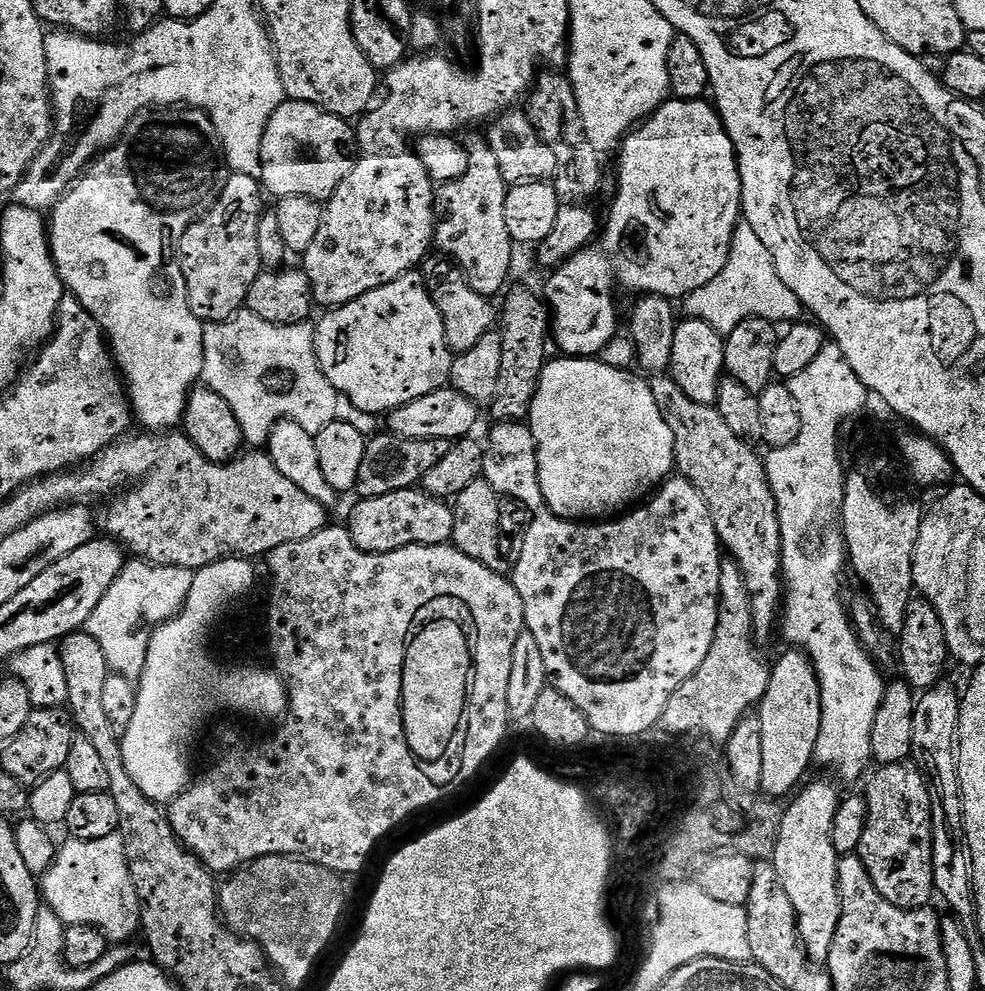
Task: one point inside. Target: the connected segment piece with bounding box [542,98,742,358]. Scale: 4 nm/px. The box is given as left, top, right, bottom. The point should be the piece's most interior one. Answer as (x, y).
(678, 205)

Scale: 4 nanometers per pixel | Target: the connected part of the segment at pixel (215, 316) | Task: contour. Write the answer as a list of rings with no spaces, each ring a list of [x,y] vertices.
[[[232,172],[226,182],[226,190],[218,198],[218,202],[203,218],[196,220],[182,234],[178,255],[182,274],[186,278],[186,290],[190,298],[190,310],[205,325],[220,324],[230,320],[247,305],[250,286],[254,286],[254,278],[262,271],[260,251],[258,250],[258,224],[264,217],[265,189],[255,176],[247,176],[241,172]]]

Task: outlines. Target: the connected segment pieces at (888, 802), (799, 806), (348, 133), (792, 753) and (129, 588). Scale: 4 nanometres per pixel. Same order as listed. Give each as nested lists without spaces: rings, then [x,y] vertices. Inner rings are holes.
[[[911,762],[902,764],[885,764],[871,773],[872,781],[868,784],[866,799],[868,817],[866,830],[862,830],[859,856],[870,874],[870,882],[886,902],[899,908],[927,908],[933,903],[934,874],[932,873],[932,807],[930,794],[922,774]]]
[[[810,784],[801,787],[791,801],[793,804],[783,809],[771,862],[778,870],[778,878],[782,878],[782,886],[786,886],[786,894],[790,894],[790,902],[794,902],[800,943],[809,961],[824,962],[830,954],[834,930],[838,930],[840,917],[838,857],[832,831],[842,792],[832,784]]]
[[[285,99],[278,110],[270,118],[266,126],[266,134],[262,134],[262,150],[260,151],[259,179],[263,187],[273,197],[305,196],[311,200],[327,201],[329,196],[342,186],[342,182],[352,173],[358,159],[356,128],[341,116],[323,112],[318,106]]]
[[[788,650],[777,664],[771,665],[768,689],[758,705],[758,717],[762,728],[760,787],[765,793],[768,791],[768,796],[772,798],[791,797],[805,783],[804,775],[808,767],[813,767],[822,726],[822,690],[812,659],[806,653]]]
[[[139,558],[125,563],[102,602],[94,606],[94,614],[90,614],[86,625],[88,635],[95,636],[102,646],[102,654],[106,654],[108,667],[115,675],[143,675],[154,630],[183,610],[193,577],[191,568],[149,564]]]

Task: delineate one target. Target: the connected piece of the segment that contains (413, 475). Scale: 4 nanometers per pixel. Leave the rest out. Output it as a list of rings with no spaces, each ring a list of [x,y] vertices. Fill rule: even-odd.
[[[391,434],[371,437],[366,446],[366,454],[362,456],[362,467],[358,470],[358,482],[355,495],[361,500],[366,498],[382,498],[382,494],[394,494],[394,490],[406,490],[423,485],[426,474],[450,454],[453,441],[419,440],[418,438],[402,438]]]

